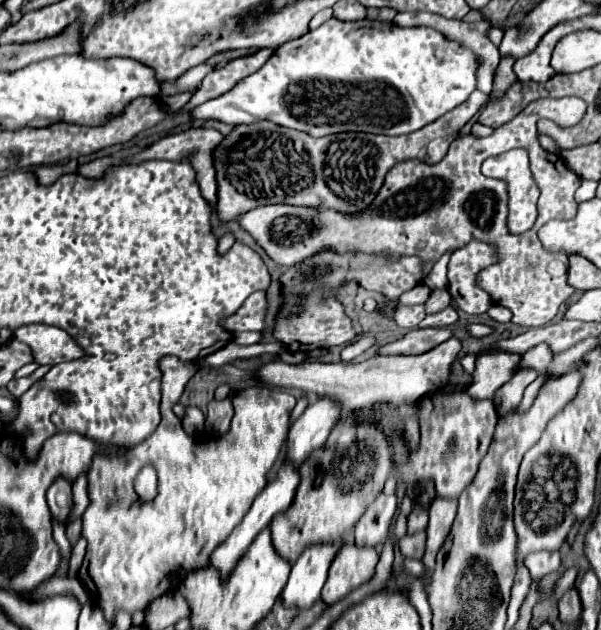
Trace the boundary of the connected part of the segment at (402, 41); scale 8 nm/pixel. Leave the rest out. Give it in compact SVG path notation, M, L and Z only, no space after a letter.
M330 19L300 39L280 45L268 63L264 63L256 73L242 79L232 91L198 105L190 111L190 115L192 119L216 119L232 127L266 119L312 137L346 131L406 135L430 125L464 103L476 89L478 67L480 57L476 53L458 41L450 41L444 33L432 27L398 27L394 23L372 19L350 23Z

